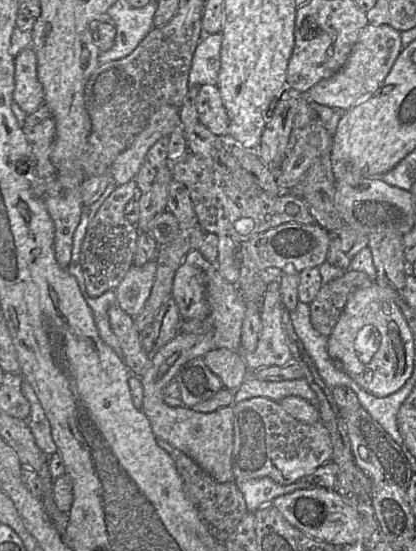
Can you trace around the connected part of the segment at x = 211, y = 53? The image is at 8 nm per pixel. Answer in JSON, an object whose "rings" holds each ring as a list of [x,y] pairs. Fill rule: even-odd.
{"rings":[[[205,34],[198,43],[192,58],[188,85],[217,85],[220,70],[222,34]]]}

